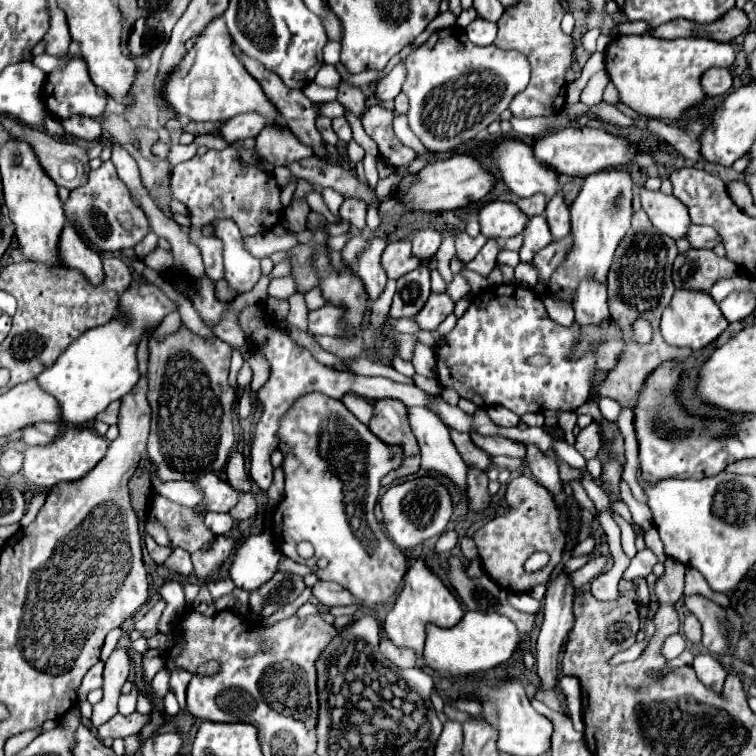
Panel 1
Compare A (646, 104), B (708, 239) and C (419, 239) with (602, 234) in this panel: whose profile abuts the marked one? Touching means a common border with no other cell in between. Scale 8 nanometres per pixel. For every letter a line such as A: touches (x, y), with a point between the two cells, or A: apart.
A: apart
B: apart
C: apart

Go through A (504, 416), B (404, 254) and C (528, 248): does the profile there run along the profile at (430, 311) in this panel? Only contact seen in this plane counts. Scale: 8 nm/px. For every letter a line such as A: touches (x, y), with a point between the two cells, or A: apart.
A: apart
B: apart
C: apart

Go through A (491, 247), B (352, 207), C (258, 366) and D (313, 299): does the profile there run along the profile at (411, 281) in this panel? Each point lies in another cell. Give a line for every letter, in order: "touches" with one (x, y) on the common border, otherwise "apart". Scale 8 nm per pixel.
A: apart
B: apart
C: apart
D: apart

